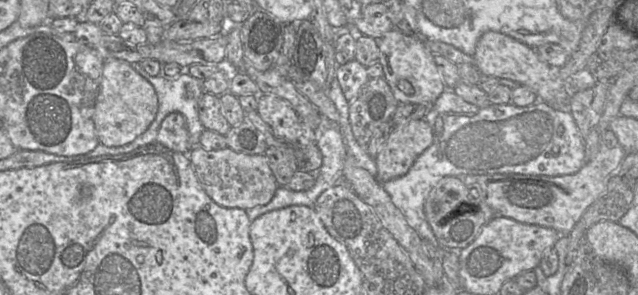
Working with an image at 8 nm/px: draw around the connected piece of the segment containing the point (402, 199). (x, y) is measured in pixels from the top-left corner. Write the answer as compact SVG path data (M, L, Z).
M446 89L431 105L424 118L432 128L433 143L418 156L409 171L398 178L381 182L393 203L404 214L408 224L434 247L442 247L434 235L424 213L424 203L431 189L442 178L464 175L524 174L562 176L577 173L586 163L584 140L570 112L553 108L539 99L529 106L489 104L478 107L466 102Z

